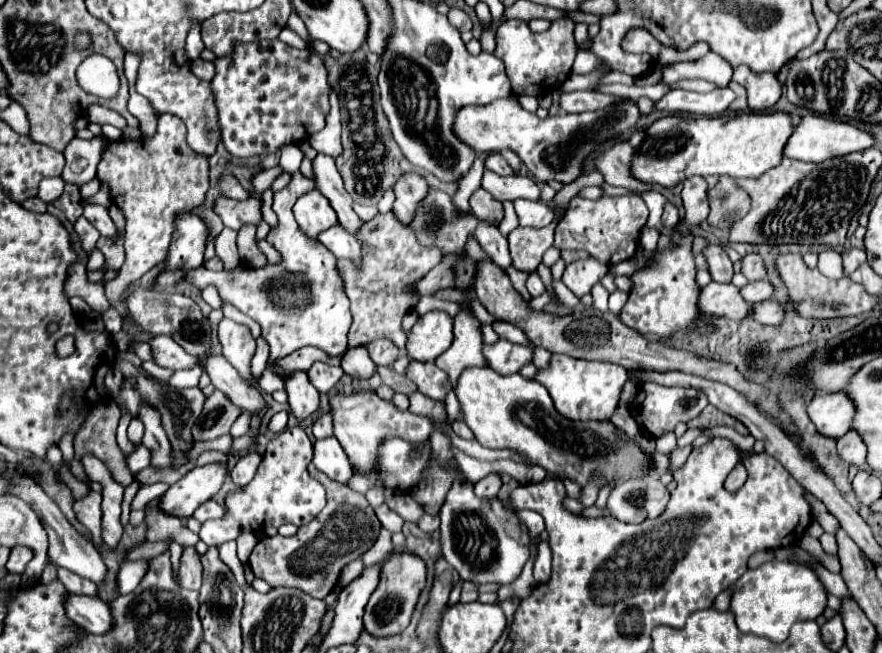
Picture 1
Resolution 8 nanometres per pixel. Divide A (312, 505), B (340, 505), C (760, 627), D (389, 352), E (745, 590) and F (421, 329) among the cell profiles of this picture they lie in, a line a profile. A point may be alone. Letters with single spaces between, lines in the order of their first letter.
A
B
C E
D
F

